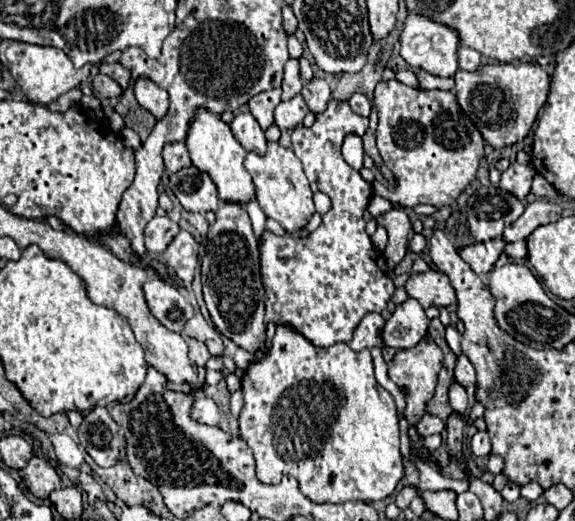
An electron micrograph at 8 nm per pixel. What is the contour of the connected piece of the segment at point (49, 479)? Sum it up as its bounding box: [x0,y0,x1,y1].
[19,456,61,498]

